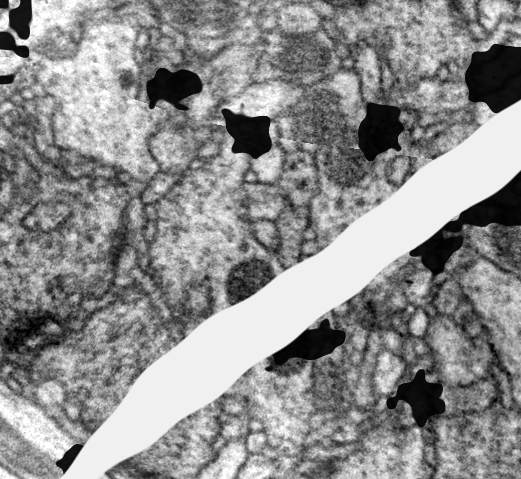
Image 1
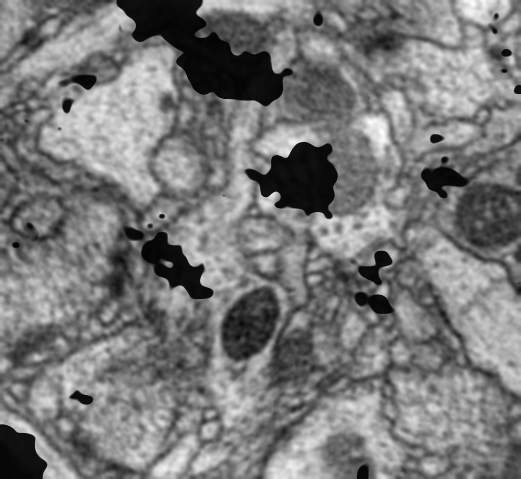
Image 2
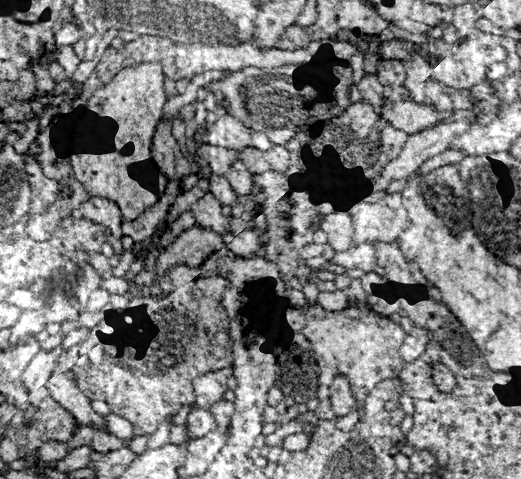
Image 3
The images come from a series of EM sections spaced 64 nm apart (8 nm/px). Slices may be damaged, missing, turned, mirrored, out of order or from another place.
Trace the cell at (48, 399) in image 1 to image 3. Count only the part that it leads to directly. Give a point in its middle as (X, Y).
(37, 376)

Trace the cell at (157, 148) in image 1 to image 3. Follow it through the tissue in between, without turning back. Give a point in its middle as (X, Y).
(164, 149)

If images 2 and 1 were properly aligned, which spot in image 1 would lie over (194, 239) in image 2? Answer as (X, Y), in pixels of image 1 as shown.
(190, 204)

